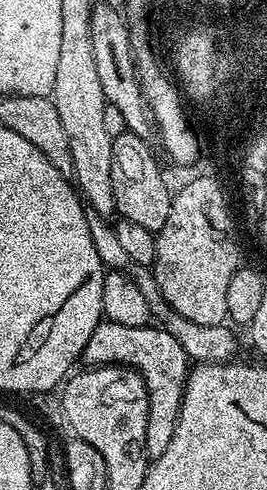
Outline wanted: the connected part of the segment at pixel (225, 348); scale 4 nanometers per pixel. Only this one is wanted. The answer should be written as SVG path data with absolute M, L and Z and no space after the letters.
M86 209L86 218L88 219L88 227L92 231L92 243L96 247L96 255L100 255L100 263L107 270L124 273L130 271L133 282L136 283L137 289L144 297L144 301L148 304L151 318L184 348L190 359L196 363L210 364L216 361L231 360L234 356L236 347L236 339L234 337L235 330L227 324L200 324L190 319L185 319L184 315L180 315L167 300L164 299L163 293L159 289L159 285L155 281L154 272L149 266L134 265L132 259L128 259L128 255L122 250L120 242L118 242L114 225L107 223L103 217L96 215L96 211Z

